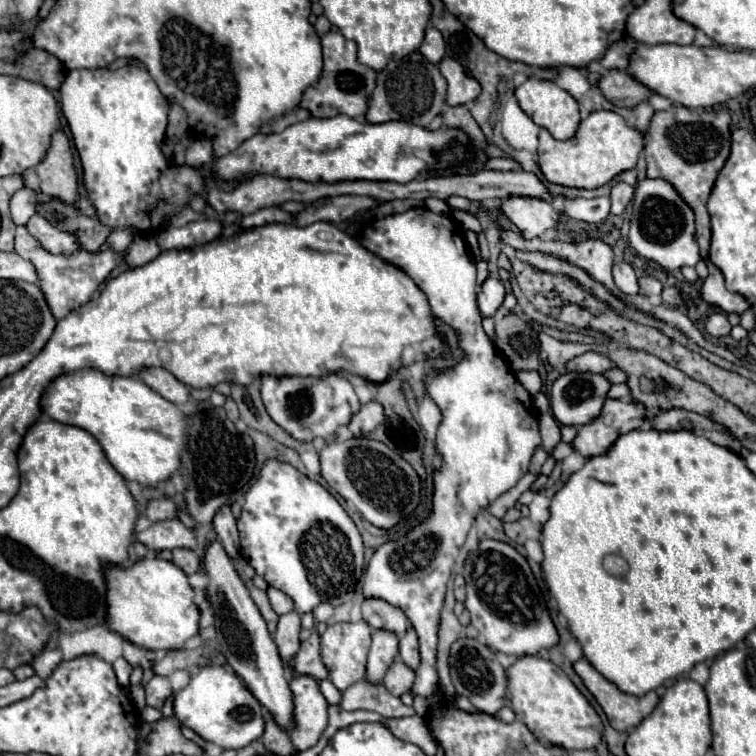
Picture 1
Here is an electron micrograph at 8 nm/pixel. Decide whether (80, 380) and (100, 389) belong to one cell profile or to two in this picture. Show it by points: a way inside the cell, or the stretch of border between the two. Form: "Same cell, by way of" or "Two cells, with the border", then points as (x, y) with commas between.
Same cell, by way of (88, 389)

